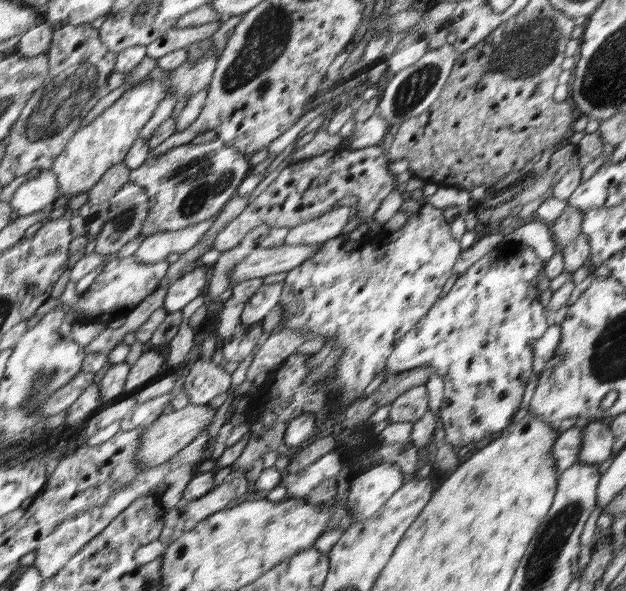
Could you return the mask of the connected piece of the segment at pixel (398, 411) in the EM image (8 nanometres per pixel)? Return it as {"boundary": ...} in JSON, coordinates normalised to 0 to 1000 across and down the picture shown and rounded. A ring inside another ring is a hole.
{"boundary":[[[679,650],[649,660],[625,682],[625,717],[641,712],[663,717],[684,695],[684,684],[685,668]]]}

